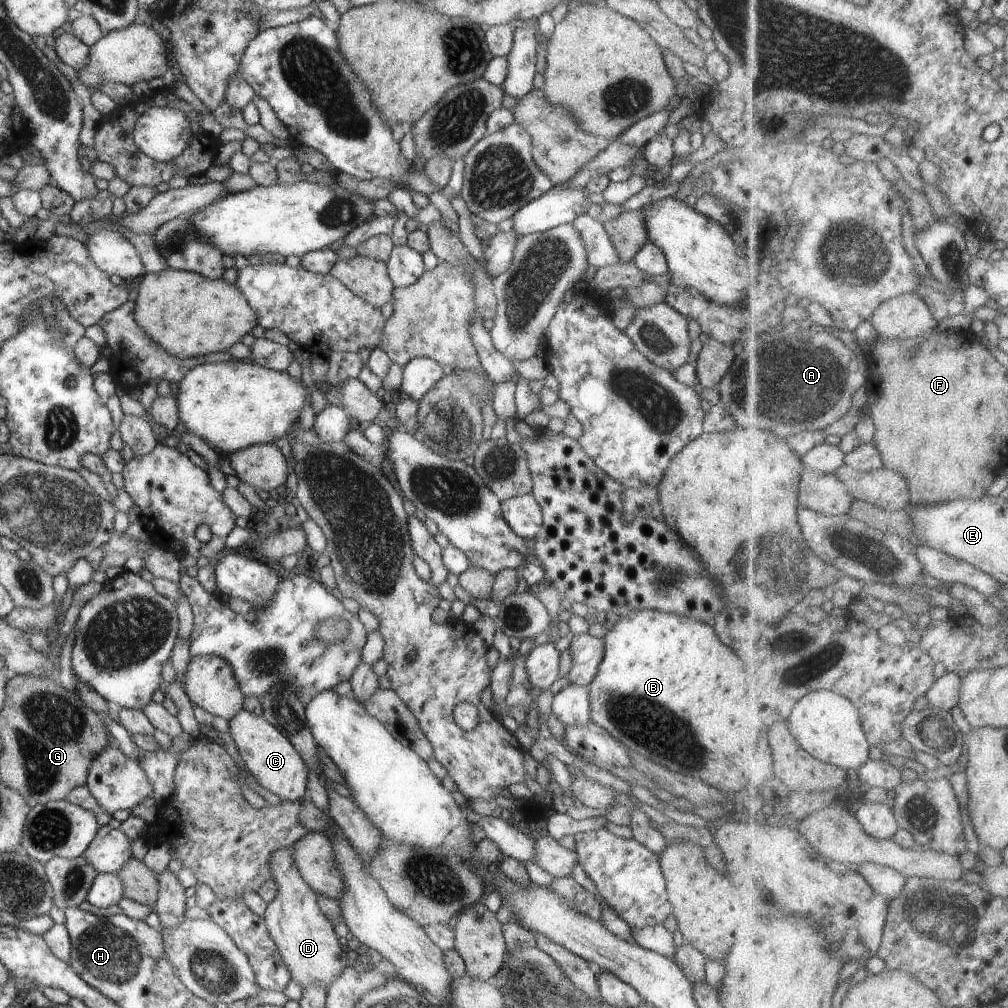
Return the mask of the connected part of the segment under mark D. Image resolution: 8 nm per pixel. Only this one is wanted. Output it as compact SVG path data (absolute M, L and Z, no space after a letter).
M292 845L272 852L270 870L272 870L272 882L276 884L276 896L268 903L263 918L266 920L272 940L280 950L284 966L288 968L292 981L304 989L306 986L312 986L314 982L330 987L348 966L351 953L345 949L344 941L338 938L331 922L321 912L316 892L304 882L300 868L292 858Z

